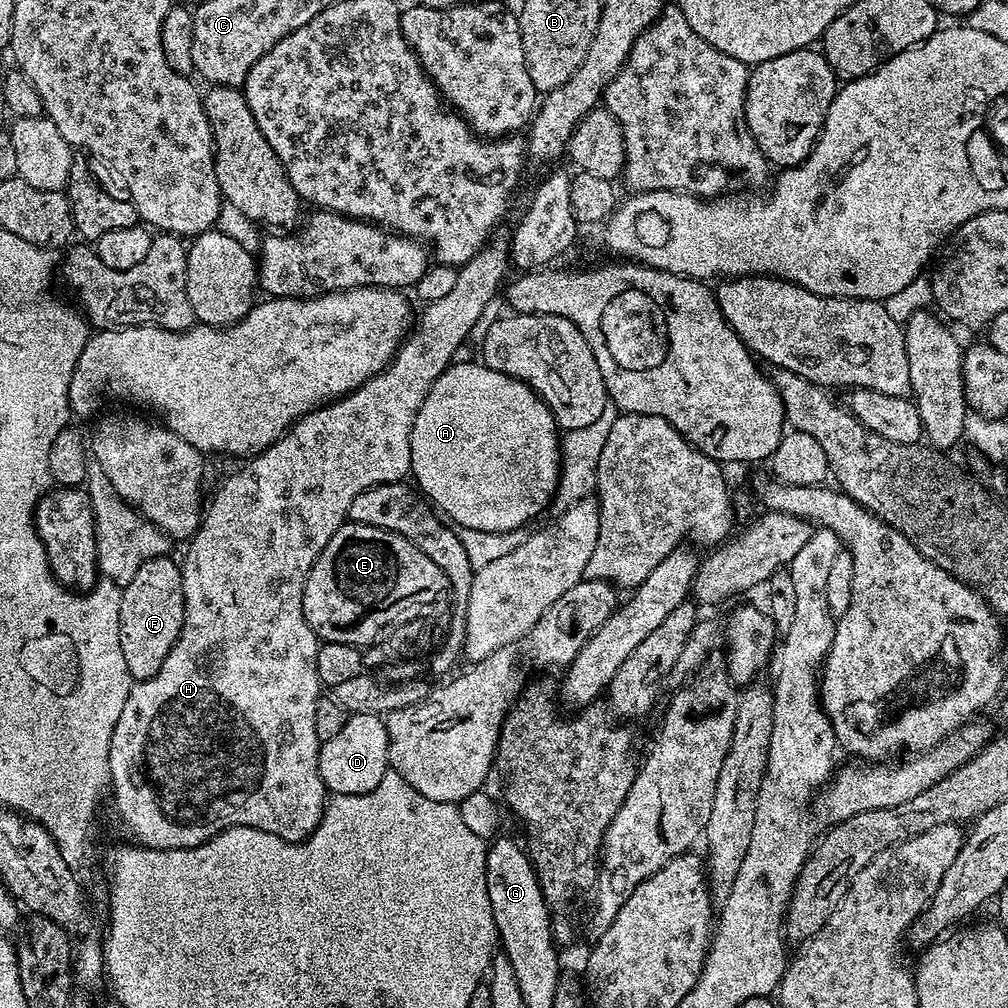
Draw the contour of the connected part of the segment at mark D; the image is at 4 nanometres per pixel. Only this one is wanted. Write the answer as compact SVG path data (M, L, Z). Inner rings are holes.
M351 713L342 731L321 743L318 770L325 789L333 795L364 794L374 790L390 770L385 717L380 714Z

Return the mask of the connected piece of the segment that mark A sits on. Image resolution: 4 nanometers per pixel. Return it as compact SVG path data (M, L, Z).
M453 362L449 364L448 369L434 382L434 386L430 386L430 394L426 394L426 402L422 402L422 406L417 410L412 427L412 437L410 438L411 475L416 476L415 483L418 485L419 491L453 525L473 527L476 530L484 531L514 532L523 529L525 527L523 524L530 523L557 495L562 471L562 436L558 431L556 417L552 415L551 408L531 384L524 383L517 376L507 376L498 370L490 370L482 362L475 363Z

